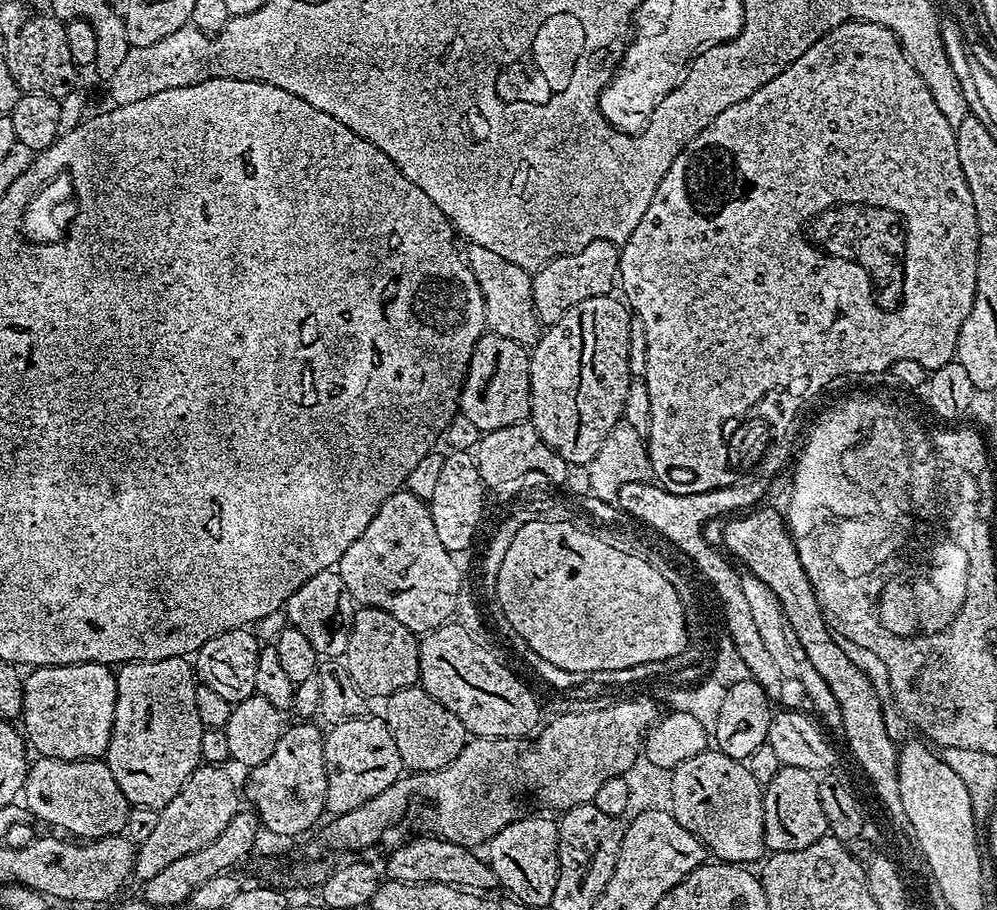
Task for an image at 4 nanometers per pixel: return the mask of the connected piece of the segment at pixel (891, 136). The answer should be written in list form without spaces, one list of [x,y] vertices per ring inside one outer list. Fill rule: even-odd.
[[[851,20],[842,26],[834,26],[810,50],[802,54],[794,63],[788,64],[782,74],[770,78],[754,94],[740,96],[733,99],[730,106],[720,109],[718,118],[694,138],[670,162],[670,170],[666,170],[666,178],[658,182],[658,190],[654,190],[654,199],[650,206],[646,206],[646,214],[642,214],[638,226],[634,226],[634,234],[626,238],[626,242],[620,248],[620,270],[618,273],[618,288],[622,293],[629,309],[634,313],[635,319],[640,320],[646,328],[646,370],[642,377],[646,390],[650,390],[650,430],[647,436],[668,436],[672,432],[672,424],[696,424],[696,408],[700,404],[748,404],[754,398],[761,396],[767,389],[784,384],[796,376],[807,374],[820,389],[827,389],[831,380],[839,376],[856,376],[863,378],[871,372],[887,373],[894,362],[909,360],[918,362],[918,366],[927,368],[941,368],[953,363],[958,346],[958,334],[962,330],[962,322],[966,322],[966,314],[970,314],[970,306],[974,306],[974,290],[976,289],[976,275],[978,274],[978,218],[974,214],[974,198],[970,194],[970,186],[966,186],[966,174],[962,174],[962,162],[958,162],[958,142],[956,141],[956,129],[938,111],[938,105],[934,103],[934,94],[922,82],[922,78],[914,66],[906,58],[906,54],[900,45],[900,39],[886,26],[866,22],[865,20]]]

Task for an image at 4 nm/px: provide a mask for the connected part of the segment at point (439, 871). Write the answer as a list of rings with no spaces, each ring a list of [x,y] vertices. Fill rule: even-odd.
[[[429,834],[429,836],[416,836],[405,844],[400,844],[388,856],[388,861],[382,864],[385,877],[394,882],[403,884],[455,884],[469,890],[492,890],[497,887],[498,881],[492,865],[487,859],[476,857],[477,853],[471,848],[464,848],[442,837]]]

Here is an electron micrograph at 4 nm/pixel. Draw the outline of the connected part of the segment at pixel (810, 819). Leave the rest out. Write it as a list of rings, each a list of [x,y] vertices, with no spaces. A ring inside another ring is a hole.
[[[781,766],[763,794],[764,846],[769,853],[802,850],[829,835],[826,814],[822,814],[818,798],[818,780],[810,770]]]

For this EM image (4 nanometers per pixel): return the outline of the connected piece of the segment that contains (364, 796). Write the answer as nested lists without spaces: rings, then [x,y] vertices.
[[[365,714],[356,720],[344,720],[331,725],[324,737],[324,761],[326,762],[325,809],[333,817],[358,810],[370,798],[382,794],[386,786],[400,779],[405,771],[398,746],[394,746],[394,734],[390,734],[383,715]]]

